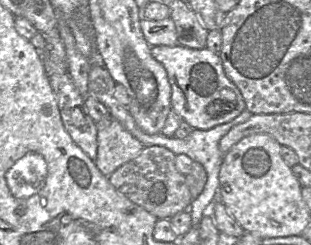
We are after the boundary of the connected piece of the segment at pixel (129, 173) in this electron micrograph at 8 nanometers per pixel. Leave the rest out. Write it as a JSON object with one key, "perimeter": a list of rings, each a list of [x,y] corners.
{"perimeter":[[[163,146],[144,147],[134,159],[108,176],[108,180],[116,190],[158,219],[170,219],[178,213],[188,211],[193,201],[186,177],[175,166],[175,157],[172,151]]]}

